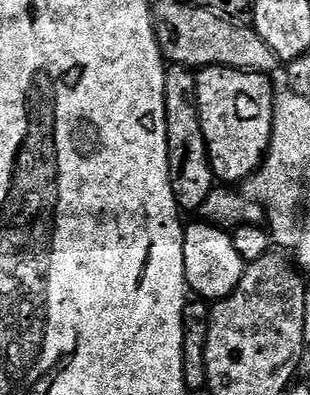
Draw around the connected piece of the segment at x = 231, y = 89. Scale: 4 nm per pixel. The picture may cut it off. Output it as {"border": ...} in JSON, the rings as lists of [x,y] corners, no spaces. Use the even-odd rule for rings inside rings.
{"border":[[[206,66],[196,74],[196,103],[208,145],[208,159],[213,175],[224,181],[221,183],[243,183],[264,161],[272,135],[276,103],[272,80],[267,74],[231,70],[228,66]]]}

